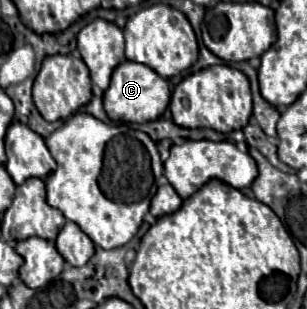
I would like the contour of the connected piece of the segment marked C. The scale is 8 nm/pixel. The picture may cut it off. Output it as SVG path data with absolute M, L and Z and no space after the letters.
M123 61L113 77L111 77L111 85L104 92L103 105L107 111L107 117L111 121L127 121L127 123L147 123L147 121L155 121L163 115L163 111L169 105L169 83L167 79L159 77L151 67L135 63L135 61Z

